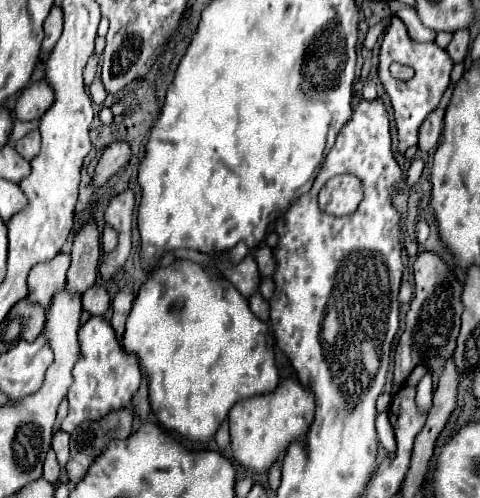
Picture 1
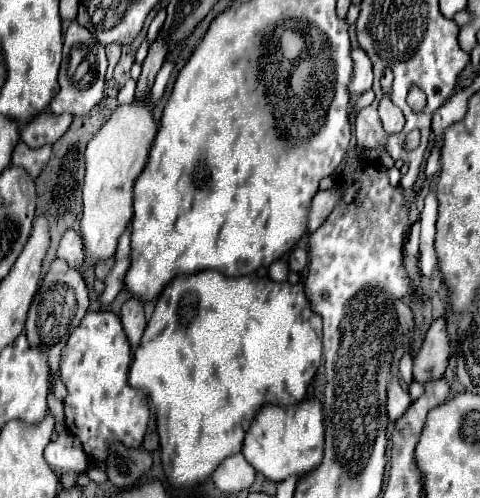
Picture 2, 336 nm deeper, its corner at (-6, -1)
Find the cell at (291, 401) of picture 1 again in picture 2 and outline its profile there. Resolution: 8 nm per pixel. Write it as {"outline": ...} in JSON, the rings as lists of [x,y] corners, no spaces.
{"outline":[[[302,400],[292,406],[266,404],[254,416],[250,430],[246,432],[242,454],[256,472],[272,482],[282,482],[290,474],[304,476],[322,462],[324,452],[324,422],[322,404],[318,400]]]}

